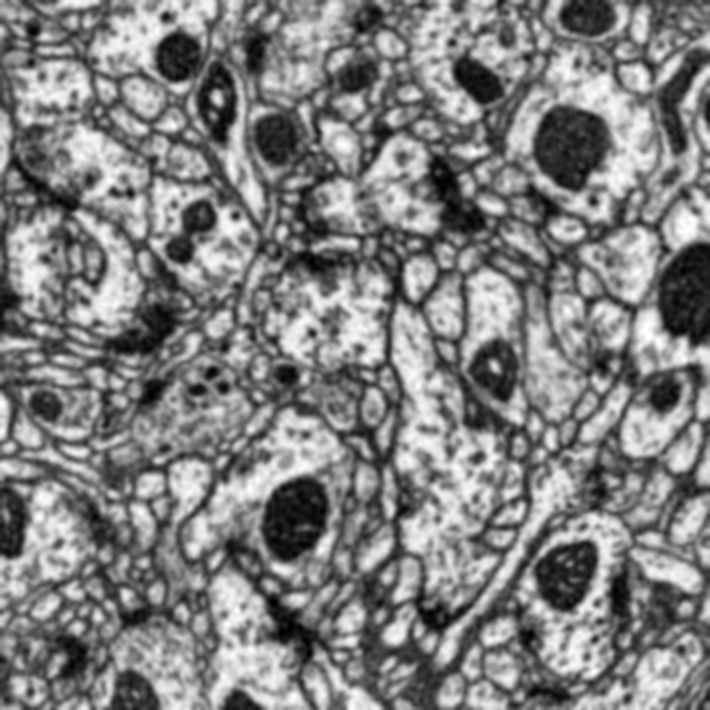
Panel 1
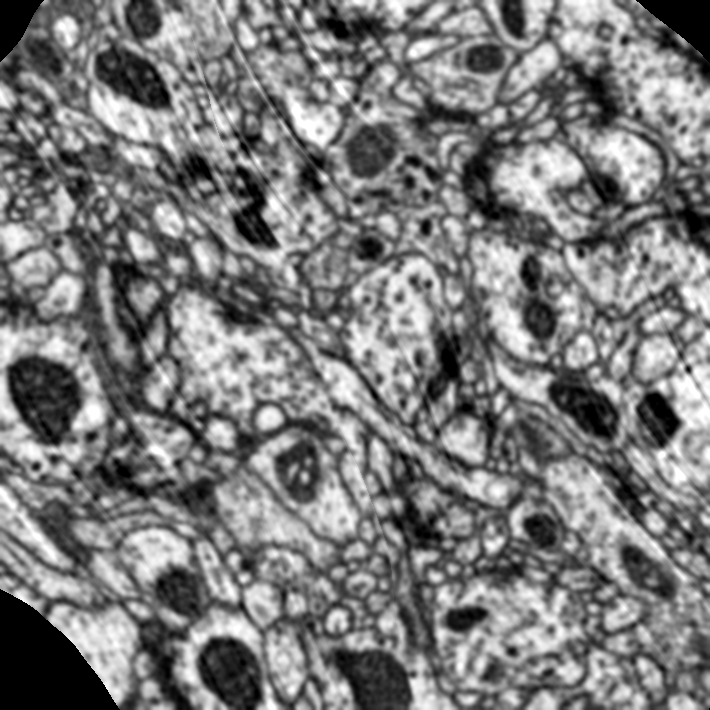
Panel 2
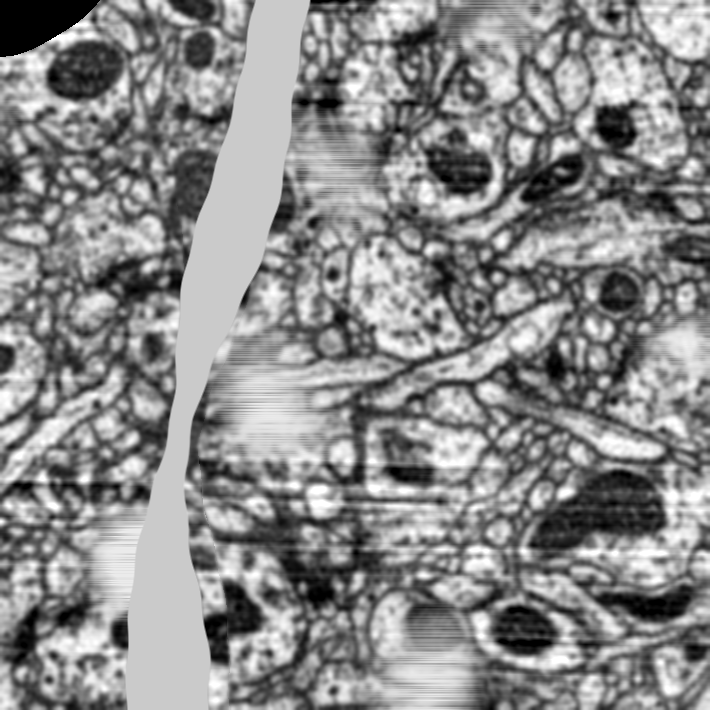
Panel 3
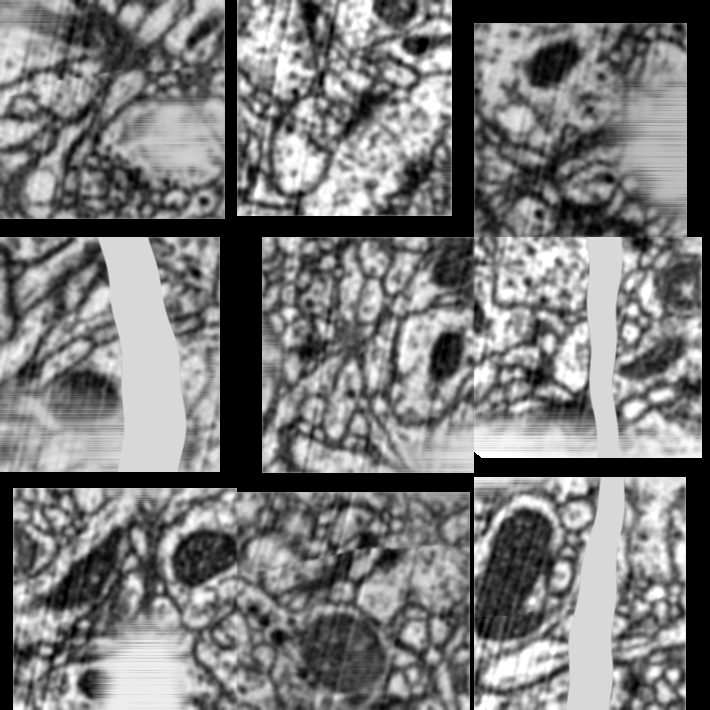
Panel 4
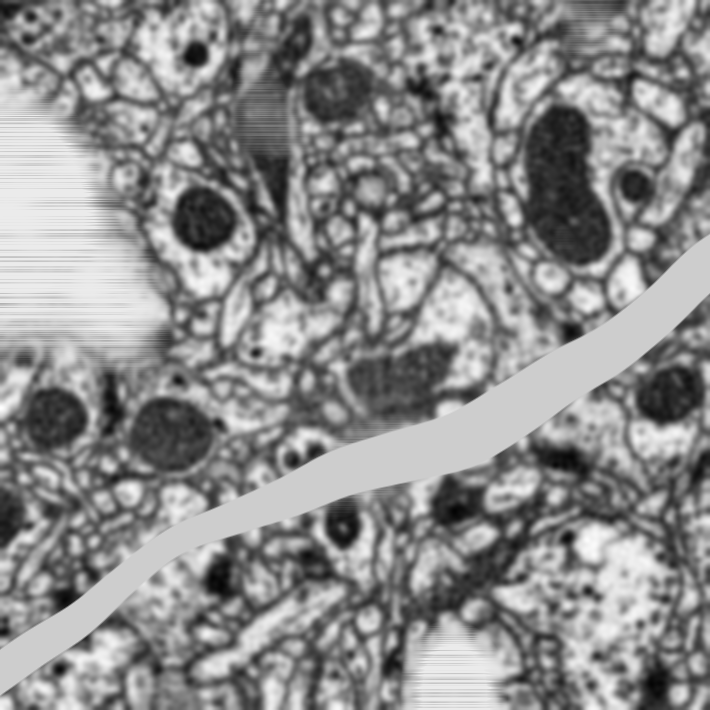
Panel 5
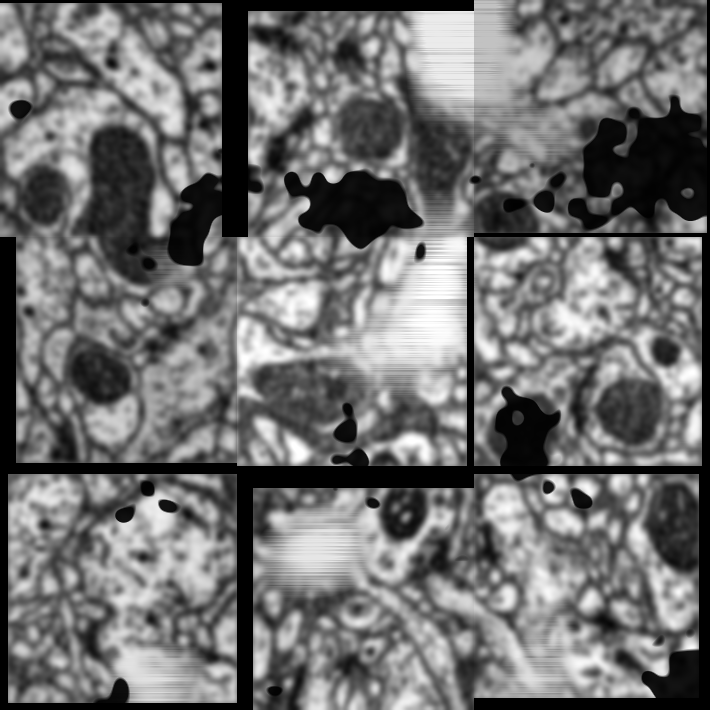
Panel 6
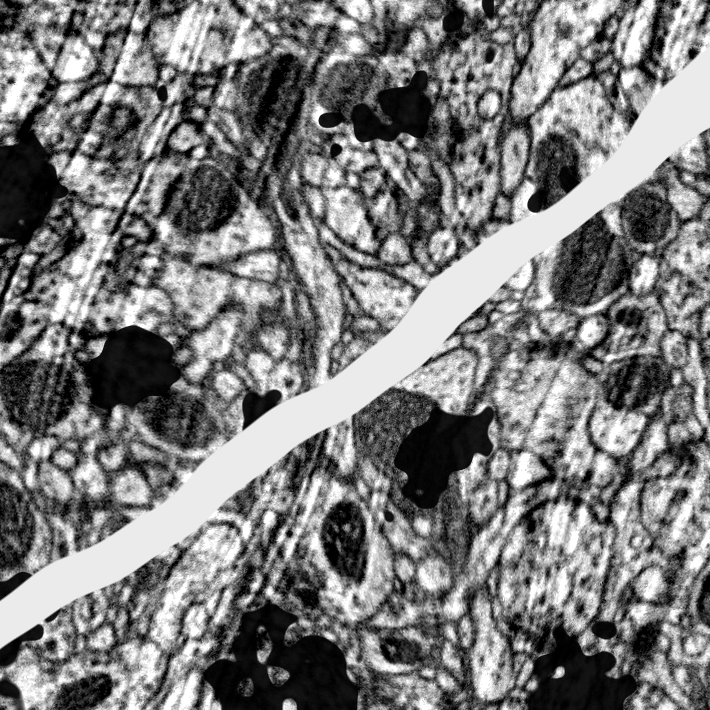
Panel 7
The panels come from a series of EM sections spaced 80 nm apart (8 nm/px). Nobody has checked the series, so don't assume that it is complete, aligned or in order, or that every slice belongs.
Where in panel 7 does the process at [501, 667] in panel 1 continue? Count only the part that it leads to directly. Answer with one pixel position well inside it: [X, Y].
[491, 669]

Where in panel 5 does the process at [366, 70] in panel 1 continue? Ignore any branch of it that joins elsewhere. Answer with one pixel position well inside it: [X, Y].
[336, 96]

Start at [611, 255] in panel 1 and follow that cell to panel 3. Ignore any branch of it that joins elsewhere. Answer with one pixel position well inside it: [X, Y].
[555, 588]

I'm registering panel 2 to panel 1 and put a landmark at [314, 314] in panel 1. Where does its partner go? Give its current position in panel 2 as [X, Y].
[409, 322]

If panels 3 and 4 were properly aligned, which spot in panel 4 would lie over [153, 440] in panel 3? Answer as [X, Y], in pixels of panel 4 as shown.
[269, 421]

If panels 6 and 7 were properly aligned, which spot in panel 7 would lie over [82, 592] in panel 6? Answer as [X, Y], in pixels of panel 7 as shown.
[622, 602]

